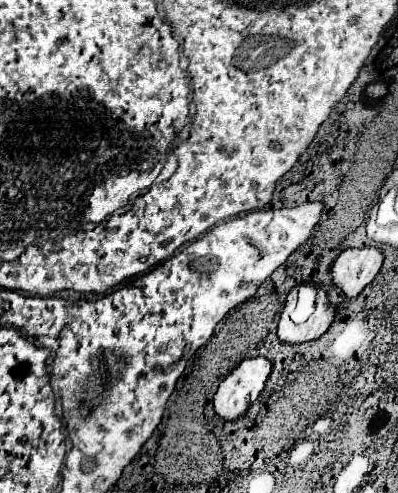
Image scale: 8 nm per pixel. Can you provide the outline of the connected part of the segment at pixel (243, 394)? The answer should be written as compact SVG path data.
M245 358L217 388L215 412L225 420L235 420L245 414L249 404L261 394L265 380L271 372L271 362L267 358Z

